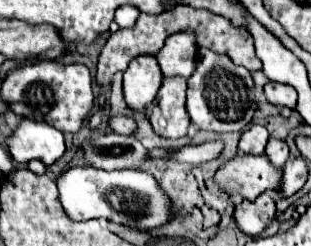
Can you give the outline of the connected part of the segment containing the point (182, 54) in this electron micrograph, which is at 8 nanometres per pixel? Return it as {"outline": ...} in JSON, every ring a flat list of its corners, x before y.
{"outline":[[193,29,173,33,157,53,157,61,165,77,191,77,197,63,197,41]]}

